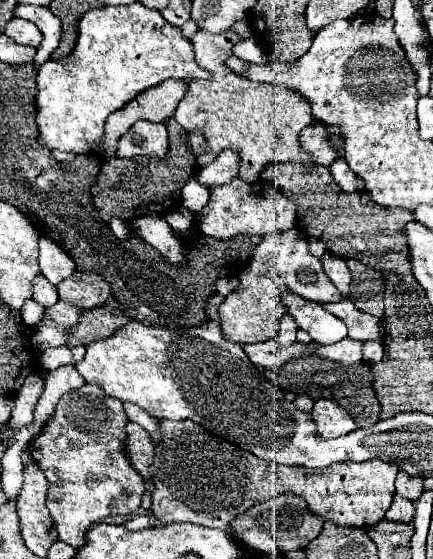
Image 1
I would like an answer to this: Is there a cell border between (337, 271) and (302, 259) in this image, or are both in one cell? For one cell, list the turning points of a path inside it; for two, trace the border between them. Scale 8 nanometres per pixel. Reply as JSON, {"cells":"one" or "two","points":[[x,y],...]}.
{"cells":"two","points":[[321,259],[324,272],[339,290],[342,299]]}

